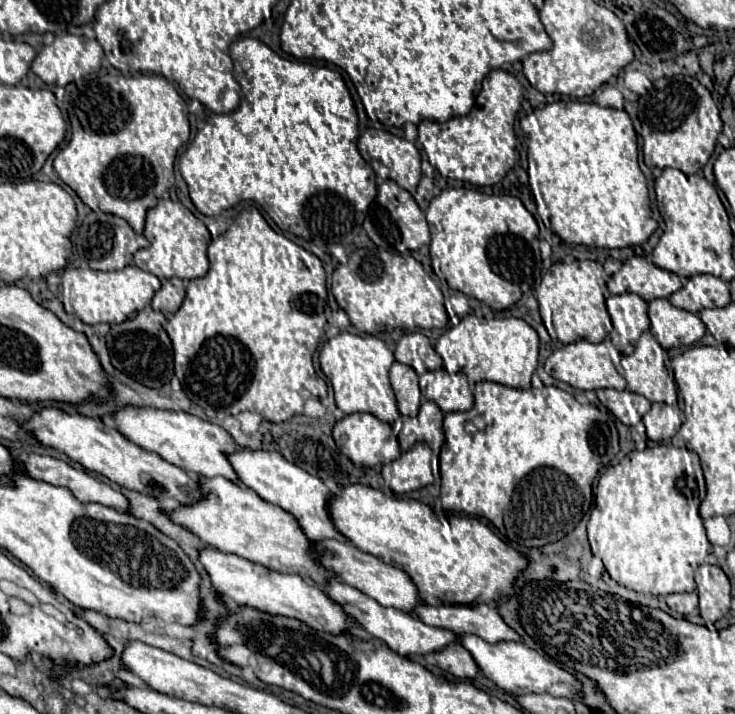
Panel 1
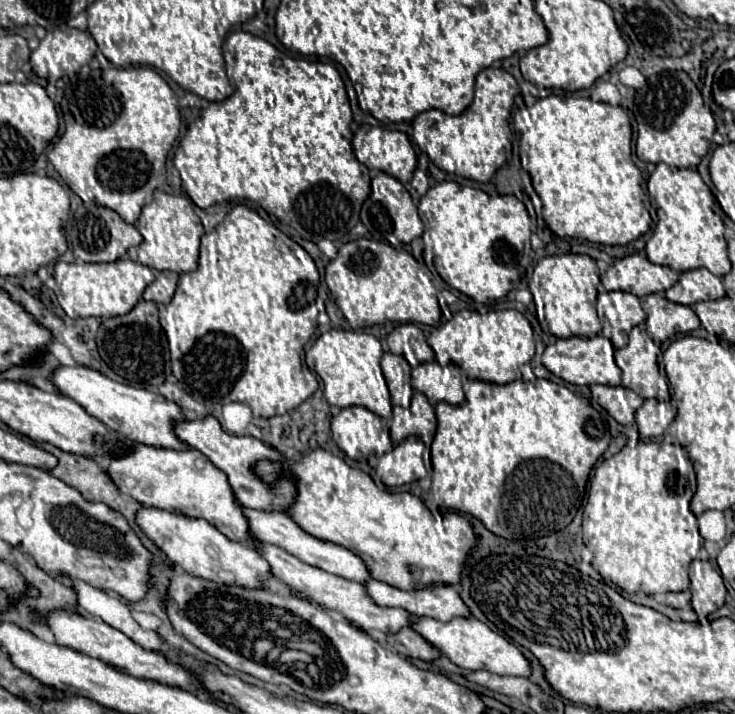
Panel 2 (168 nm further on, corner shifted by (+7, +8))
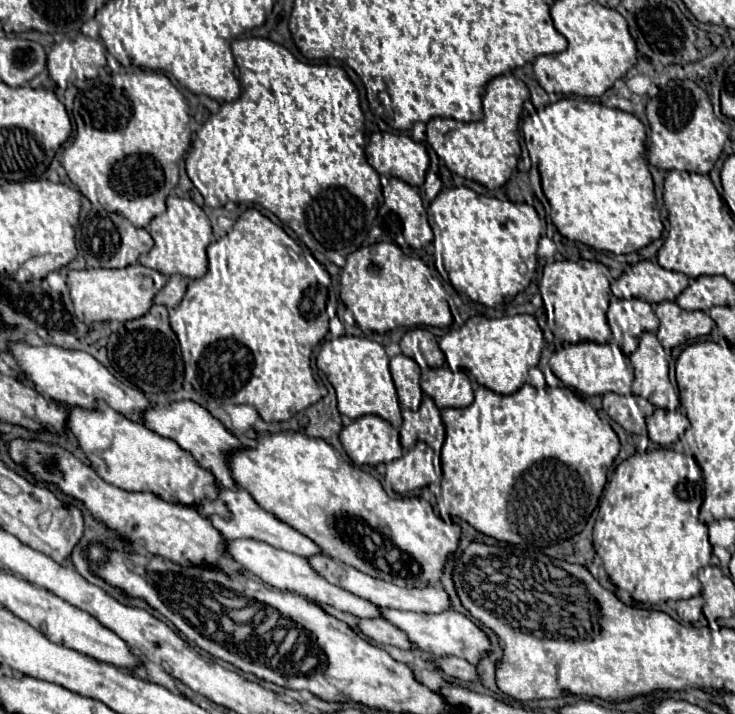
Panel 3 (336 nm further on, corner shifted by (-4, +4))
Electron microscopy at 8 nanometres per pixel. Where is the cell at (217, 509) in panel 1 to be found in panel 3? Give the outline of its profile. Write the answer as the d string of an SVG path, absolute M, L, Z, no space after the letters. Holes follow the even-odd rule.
M96 400L94 408L68 408L66 428L76 436L78 446L86 454L90 466L96 474L112 486L118 486L128 492L154 492L160 498L170 502L174 496L180 504L196 506L202 502L204 514L220 514L224 518L230 516L224 502L216 496L216 480L204 468L200 468L188 452L180 452L172 440L164 440L156 436L156 432L148 432L144 424L126 418L124 414L112 410L102 400Z

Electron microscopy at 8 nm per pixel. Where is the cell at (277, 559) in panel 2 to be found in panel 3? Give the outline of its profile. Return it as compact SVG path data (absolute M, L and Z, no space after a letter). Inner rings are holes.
M252 538L226 540L226 554L228 554L232 560L240 562L246 570L254 572L254 574L256 574L258 578L262 578L266 584L270 584L270 586L274 586L274 588L278 588L278 590L296 592L296 594L300 594L300 596L304 596L304 598L308 598L308 600L312 600L312 602L316 602L316 604L330 604L330 606L334 606L334 608L338 608L338 610L342 610L342 612L354 614L354 616L358 616L358 618L374 618L374 616L380 616L380 610L378 610L372 602L360 598L360 596L354 596L354 594L348 592L348 590L342 590L342 588L338 588L338 586L326 582L322 576L318 576L318 574L310 568L310 564L306 562L306 558L302 558L302 556L284 552L284 550L280 550L280 548L274 548L274 546L270 546L270 544L264 544L264 542L260 542L260 540L252 540Z

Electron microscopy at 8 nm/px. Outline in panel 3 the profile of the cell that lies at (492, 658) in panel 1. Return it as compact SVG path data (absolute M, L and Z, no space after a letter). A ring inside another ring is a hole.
M380 608L380 614L388 622L392 622L396 628L406 632L408 640L418 650L430 652L434 656L460 656L460 658L468 660L470 664L476 664L478 658L484 654L484 650L488 650L488 646L490 646L486 634L472 620L458 614L456 610L424 614L424 612L404 612L404 610L396 610L396 608Z

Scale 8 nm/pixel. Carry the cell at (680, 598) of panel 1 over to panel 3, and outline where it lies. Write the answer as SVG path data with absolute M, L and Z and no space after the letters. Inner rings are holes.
M694 596L688 600L678 600L676 602L676 612L684 622L698 622L700 614L702 614L702 606L704 606L704 598L702 596Z

